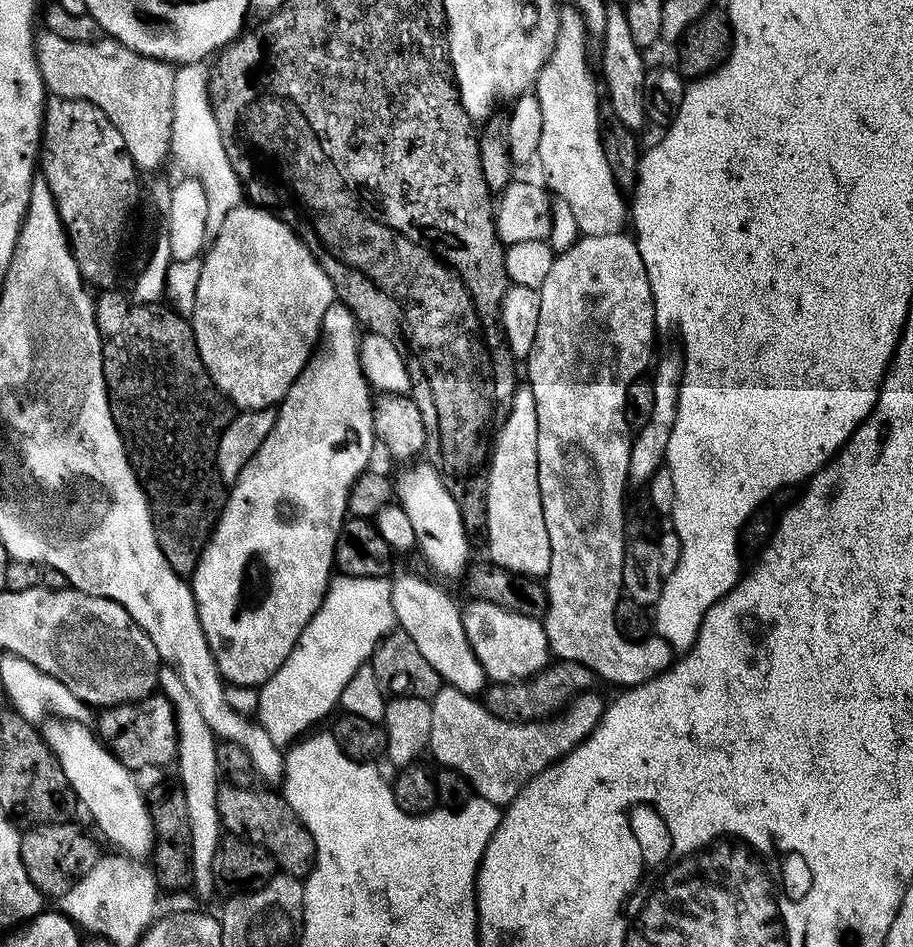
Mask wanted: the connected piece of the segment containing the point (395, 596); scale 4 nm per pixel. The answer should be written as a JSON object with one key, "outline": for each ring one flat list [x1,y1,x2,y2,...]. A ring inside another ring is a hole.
{"outline":[[406,574,391,581,391,606,394,609,399,629,406,634,410,634,410,638,414,638,418,650,422,650,422,658,426,658,426,662,430,662,430,666,434,666,434,670,447,687,457,688,460,692,469,694,483,693,486,687,486,677,464,633,462,612,458,604,456,608,455,602,452,601,446,593,440,592,436,585,418,576],[408,616,428,617,426,617,425,620,411,620]]}

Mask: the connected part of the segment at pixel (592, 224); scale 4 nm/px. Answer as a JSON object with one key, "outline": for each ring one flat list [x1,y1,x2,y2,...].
{"outline":[[572,6,561,7,556,45,547,64,540,71,539,87,534,94,540,99,544,111,541,145,552,152,564,152,568,160,581,160,584,163,568,164,564,172,554,173,551,191,556,191,568,203,572,220,577,224,575,227,583,235,597,236,624,232,630,208,626,200,624,204,625,193,616,185,610,162,606,162,604,147,600,144,602,123,600,124,600,112,596,109,596,88,592,85,591,74,588,73,584,36,586,37,586,29,579,11]]}

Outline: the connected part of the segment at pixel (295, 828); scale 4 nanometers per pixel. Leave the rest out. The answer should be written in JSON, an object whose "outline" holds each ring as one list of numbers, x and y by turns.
{"outline":[[221,783,216,789,216,809,225,833,262,846,276,860,276,867,289,876,307,877,316,863,316,847,310,830,298,818,283,795,256,792,255,787,243,788,237,784]]}

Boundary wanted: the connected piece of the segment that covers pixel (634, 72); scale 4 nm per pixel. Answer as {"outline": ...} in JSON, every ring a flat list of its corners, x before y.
{"outline":[[621,5,607,7,607,22,602,29,602,54,600,56,600,70,606,84,610,108,621,127,628,131,638,132,647,123,645,106,643,104,643,82,647,67,642,58,643,53,630,35,630,28,626,25,624,9]]}

